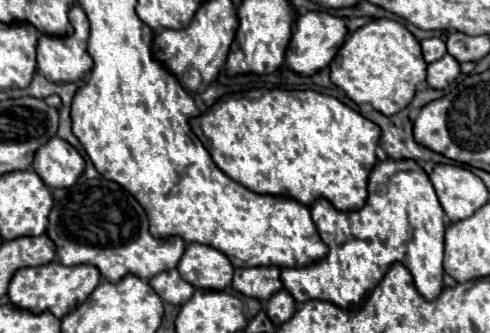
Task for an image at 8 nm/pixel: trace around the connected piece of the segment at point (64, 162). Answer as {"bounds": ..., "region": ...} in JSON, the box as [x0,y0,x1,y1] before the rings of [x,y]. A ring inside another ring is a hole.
{"bounds":[33,136,85,188],"region":[[[55,136],[37,150],[33,168],[49,188],[69,188],[83,174],[85,160],[69,142]]]}

